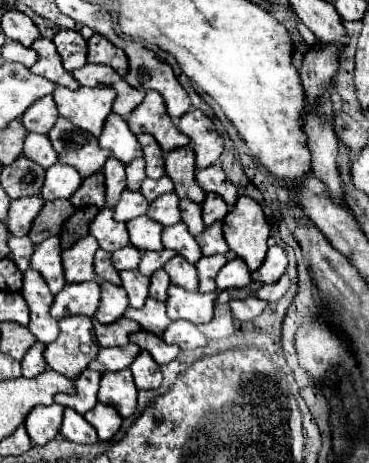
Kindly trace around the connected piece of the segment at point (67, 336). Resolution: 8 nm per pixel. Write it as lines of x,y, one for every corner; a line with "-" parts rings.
67,316
59,320
59,328
59,338
45,348
45,360
49,368
75,380
99,352
99,342
93,334
93,318

